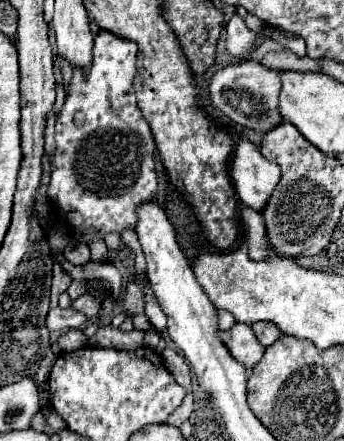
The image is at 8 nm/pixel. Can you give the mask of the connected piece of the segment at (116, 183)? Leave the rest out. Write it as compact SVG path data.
M99 31L93 41L93 65L87 75L79 71L73 73L65 105L57 115L57 153L51 159L51 183L47 195L55 203L59 217L73 227L75 237L83 243L89 243L91 229L97 229L101 235L105 235L109 231L121 233L125 227L135 227L135 207L139 203L151 201L157 189L157 175L153 163L155 141L149 123L137 107L133 91L135 55L135 41L127 41L109 31Z

